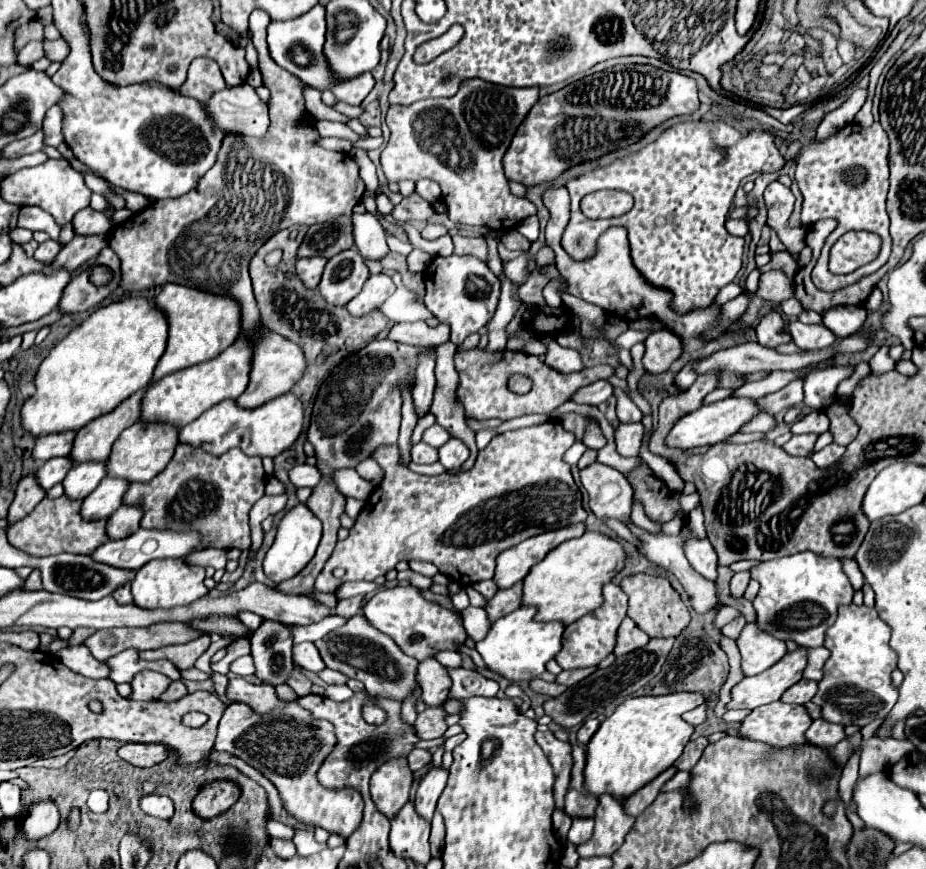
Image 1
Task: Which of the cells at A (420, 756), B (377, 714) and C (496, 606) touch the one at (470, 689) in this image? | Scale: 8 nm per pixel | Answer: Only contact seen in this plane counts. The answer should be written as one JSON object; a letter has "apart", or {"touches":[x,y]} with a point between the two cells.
{"A":"apart","B":"apart","C":"apart"}

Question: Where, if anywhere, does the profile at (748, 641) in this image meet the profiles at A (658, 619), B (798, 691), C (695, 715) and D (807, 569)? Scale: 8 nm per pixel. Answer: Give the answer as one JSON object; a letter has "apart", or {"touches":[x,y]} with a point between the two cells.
{"A":"apart","B":"apart","C":"apart","D":{"touches":[770,634]}}

